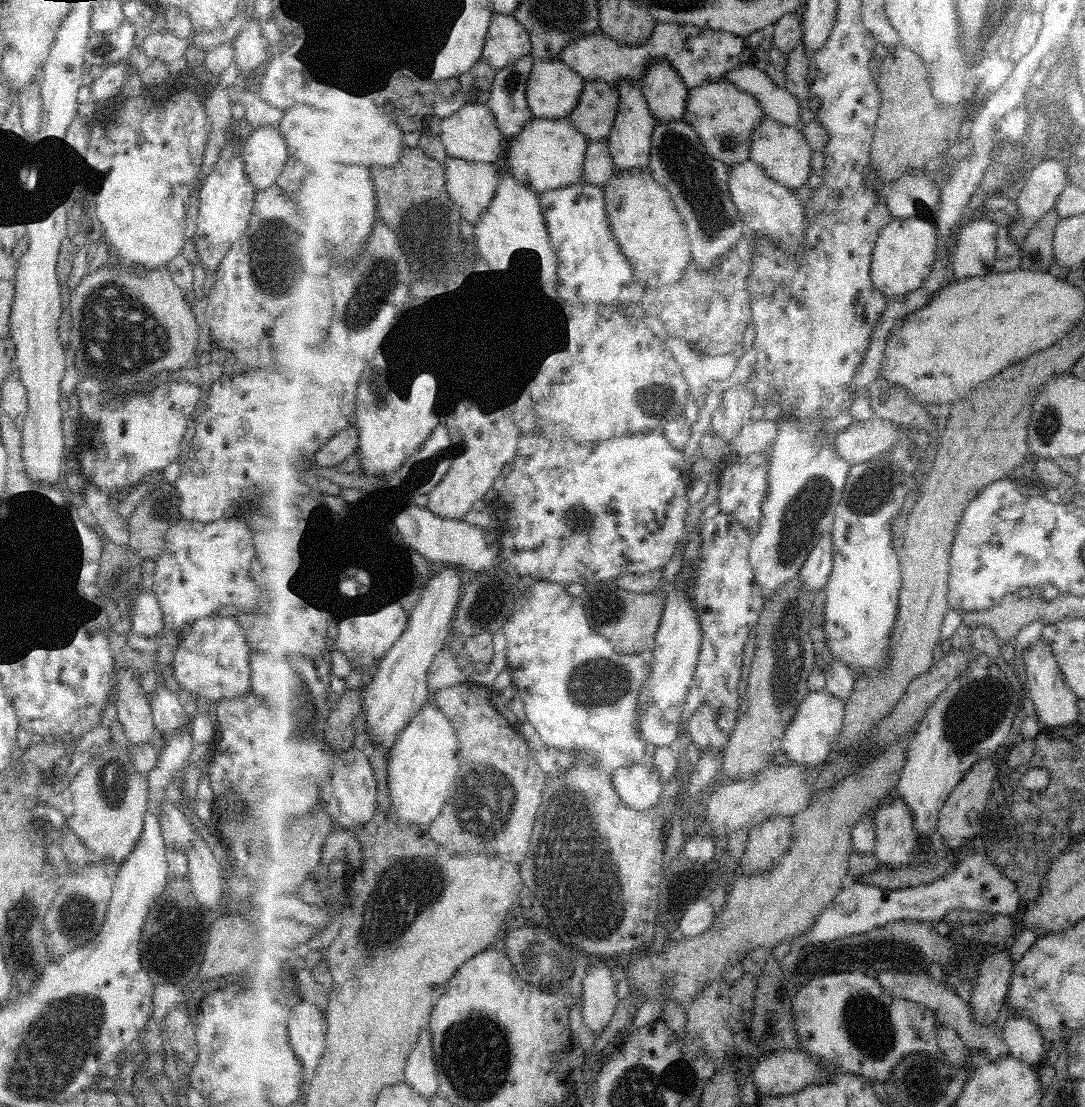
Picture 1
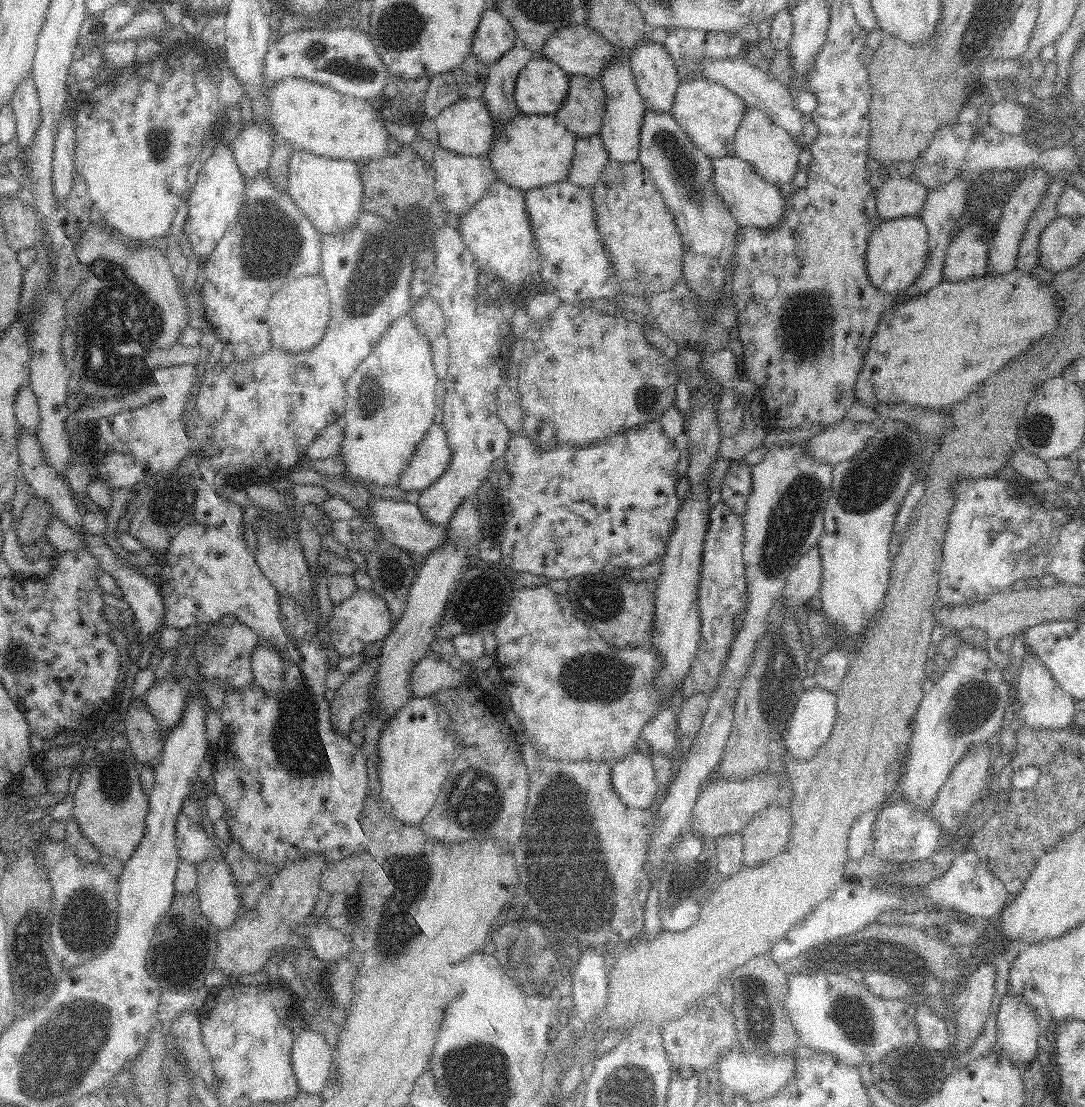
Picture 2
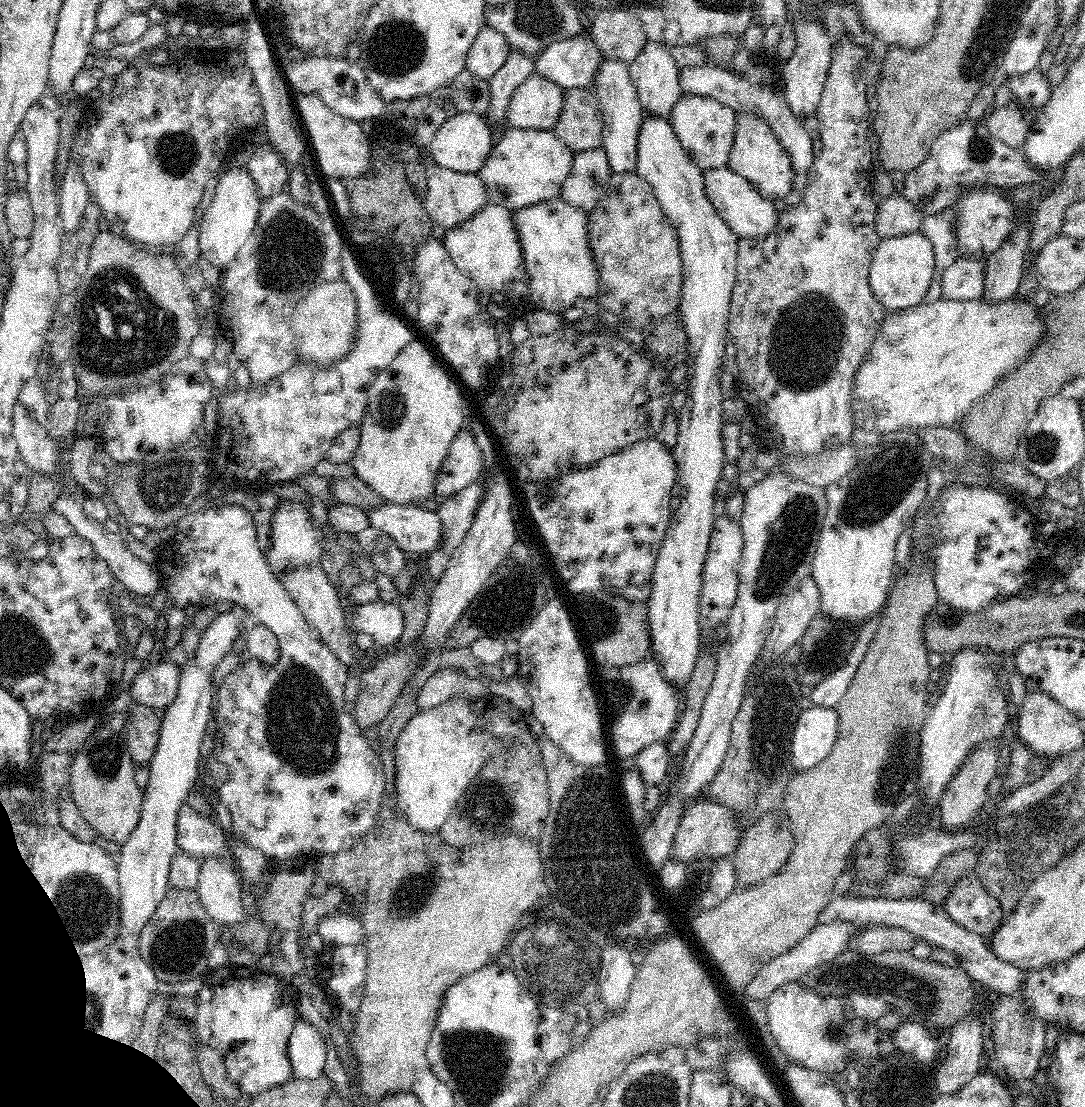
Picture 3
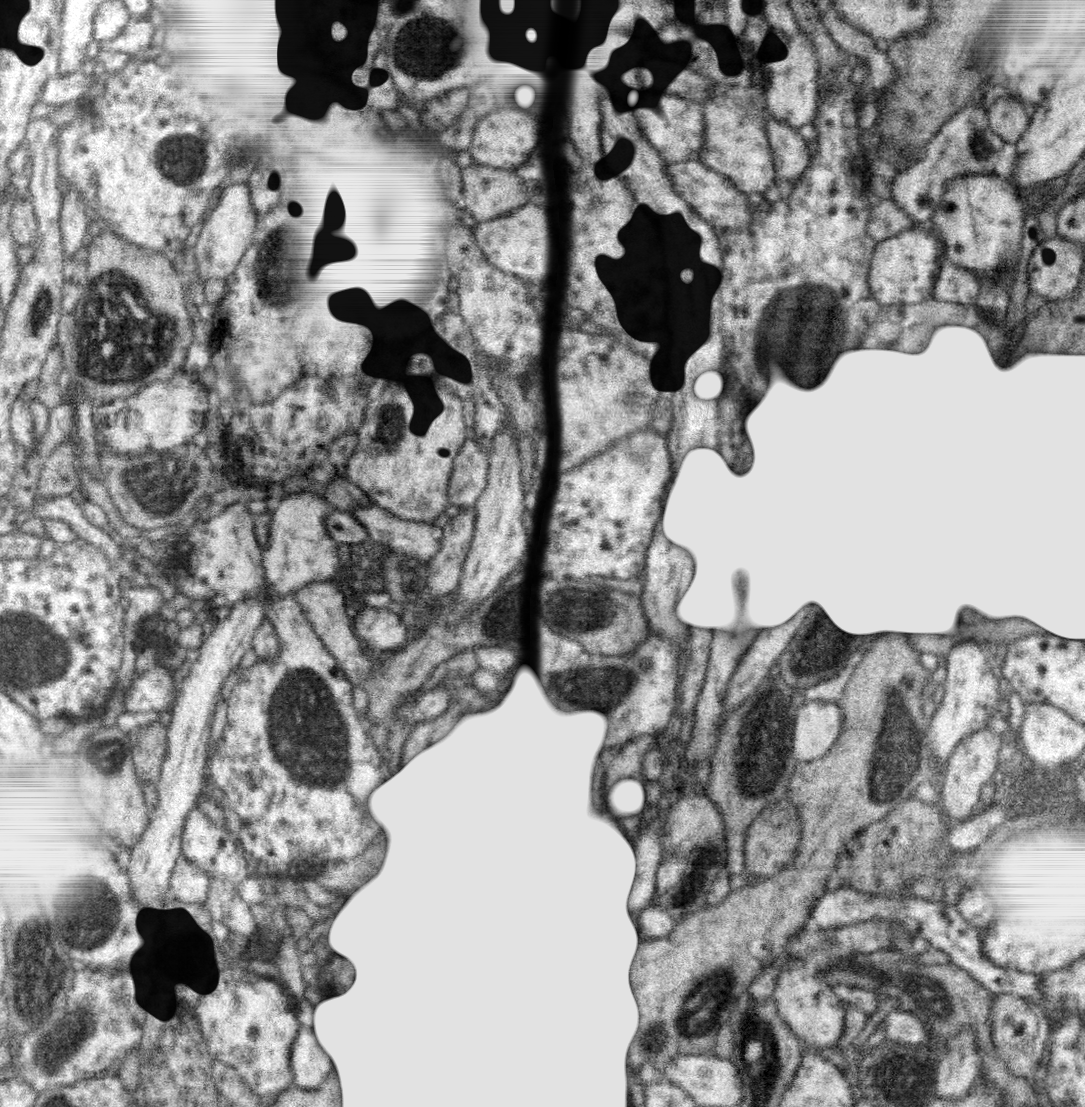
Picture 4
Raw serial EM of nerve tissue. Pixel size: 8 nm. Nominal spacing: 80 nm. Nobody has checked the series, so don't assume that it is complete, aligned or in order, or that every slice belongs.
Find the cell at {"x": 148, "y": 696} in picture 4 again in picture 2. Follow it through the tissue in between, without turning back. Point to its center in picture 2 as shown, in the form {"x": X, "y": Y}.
{"x": 165, "y": 701}

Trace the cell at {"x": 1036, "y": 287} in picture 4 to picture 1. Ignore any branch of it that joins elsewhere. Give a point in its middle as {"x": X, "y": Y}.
{"x": 1077, "y": 239}

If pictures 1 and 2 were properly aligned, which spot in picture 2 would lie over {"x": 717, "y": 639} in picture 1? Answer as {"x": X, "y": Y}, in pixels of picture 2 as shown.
{"x": 709, "y": 635}

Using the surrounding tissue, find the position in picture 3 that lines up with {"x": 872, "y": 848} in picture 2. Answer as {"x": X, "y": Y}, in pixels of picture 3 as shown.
{"x": 868, "y": 866}

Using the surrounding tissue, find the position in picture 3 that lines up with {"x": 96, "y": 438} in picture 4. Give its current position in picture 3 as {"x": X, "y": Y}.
{"x": 96, "y": 434}

